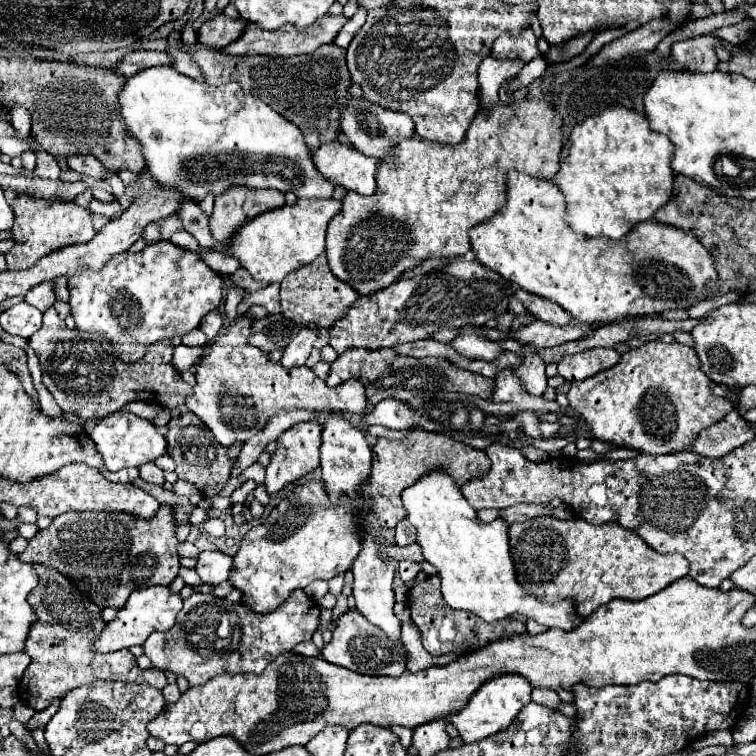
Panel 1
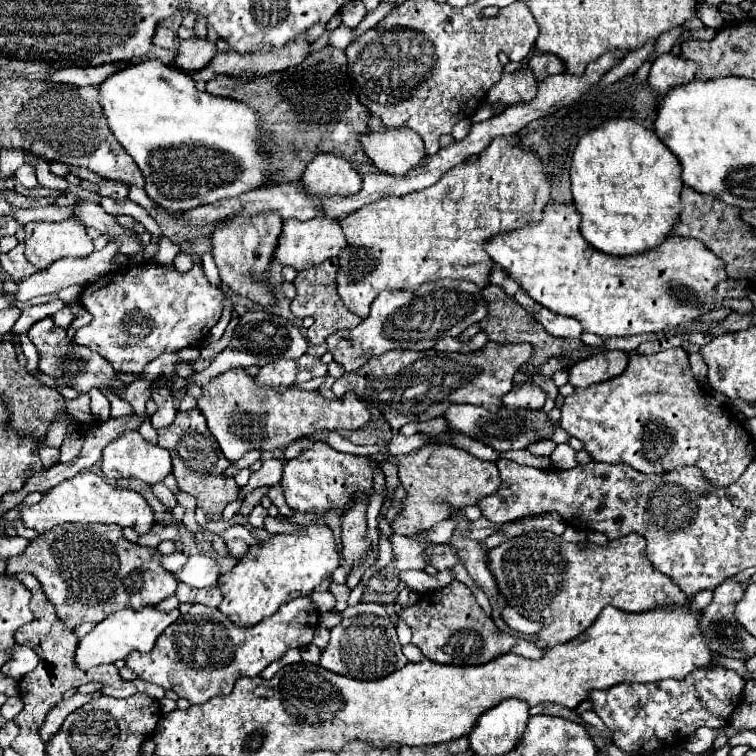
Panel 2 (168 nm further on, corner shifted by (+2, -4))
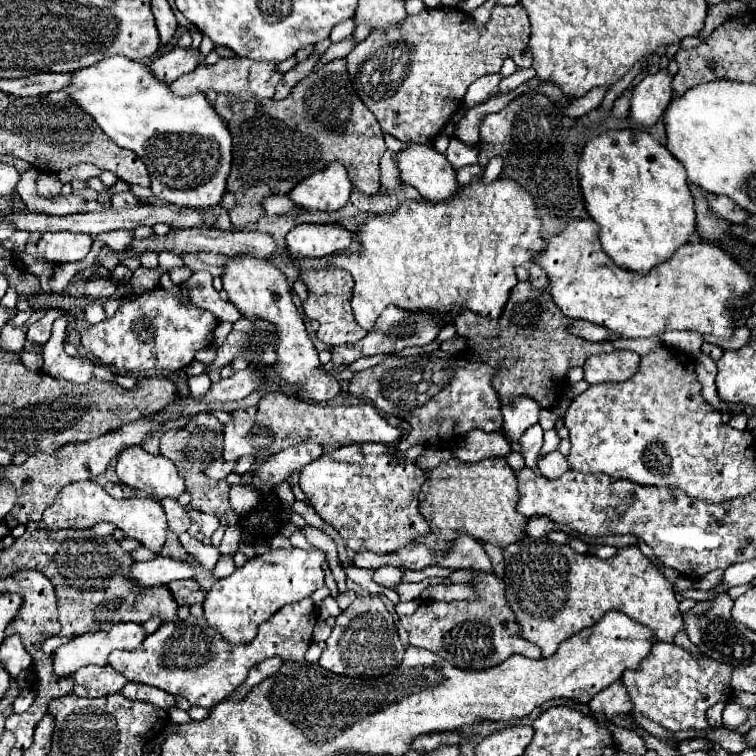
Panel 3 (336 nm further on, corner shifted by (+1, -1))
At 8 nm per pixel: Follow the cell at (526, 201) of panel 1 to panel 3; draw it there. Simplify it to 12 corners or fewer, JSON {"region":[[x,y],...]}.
{"region":[[572,220],[532,260],[564,316],[626,338],[732,334],[754,278],[690,242],[648,274]]}

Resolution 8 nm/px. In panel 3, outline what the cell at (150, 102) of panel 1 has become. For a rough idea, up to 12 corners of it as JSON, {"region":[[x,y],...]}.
{"region":[[124,56],[66,92],[138,154],[158,200],[226,194],[230,130]]}

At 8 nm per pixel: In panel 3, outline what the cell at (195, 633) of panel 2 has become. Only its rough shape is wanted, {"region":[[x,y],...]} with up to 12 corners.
{"region":[[286,604],[246,644],[198,620],[162,624],[108,664],[192,706],[232,696],[248,670],[302,662],[318,620]]}

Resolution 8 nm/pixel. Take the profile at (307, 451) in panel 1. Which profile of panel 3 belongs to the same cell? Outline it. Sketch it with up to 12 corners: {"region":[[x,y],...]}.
{"region":[[370,442],[334,448],[300,490],[354,552],[430,532],[426,478]]}

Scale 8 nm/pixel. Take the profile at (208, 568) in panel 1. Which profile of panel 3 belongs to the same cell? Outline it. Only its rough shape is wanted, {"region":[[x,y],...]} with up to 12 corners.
{"region":[[158,556],[134,562],[138,586],[160,586],[194,578],[186,560]]}

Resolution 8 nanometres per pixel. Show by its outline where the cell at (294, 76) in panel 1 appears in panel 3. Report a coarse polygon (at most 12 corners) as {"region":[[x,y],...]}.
{"region":[[344,58],[284,100],[218,94],[234,226],[330,162],[380,188],[384,136]]}

